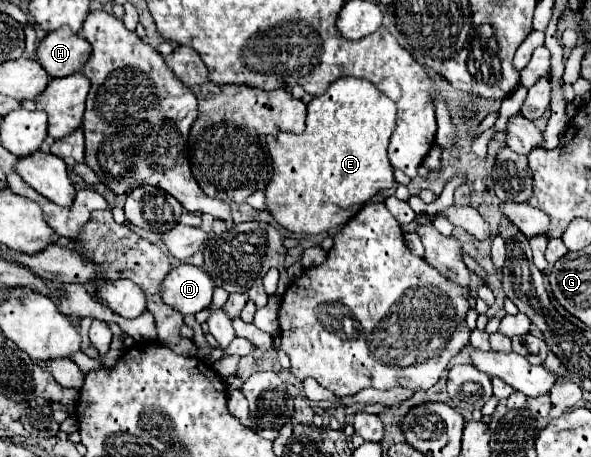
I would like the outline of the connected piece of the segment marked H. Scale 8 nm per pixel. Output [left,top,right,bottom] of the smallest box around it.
[37,28,89,78]

